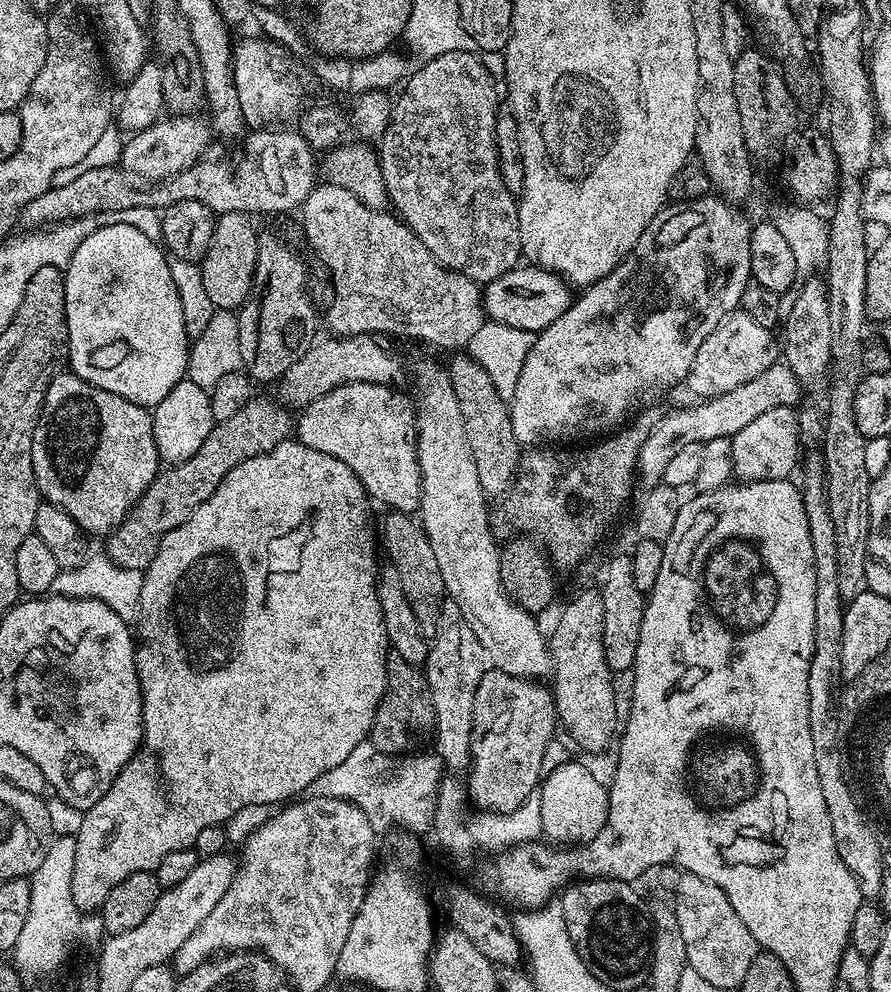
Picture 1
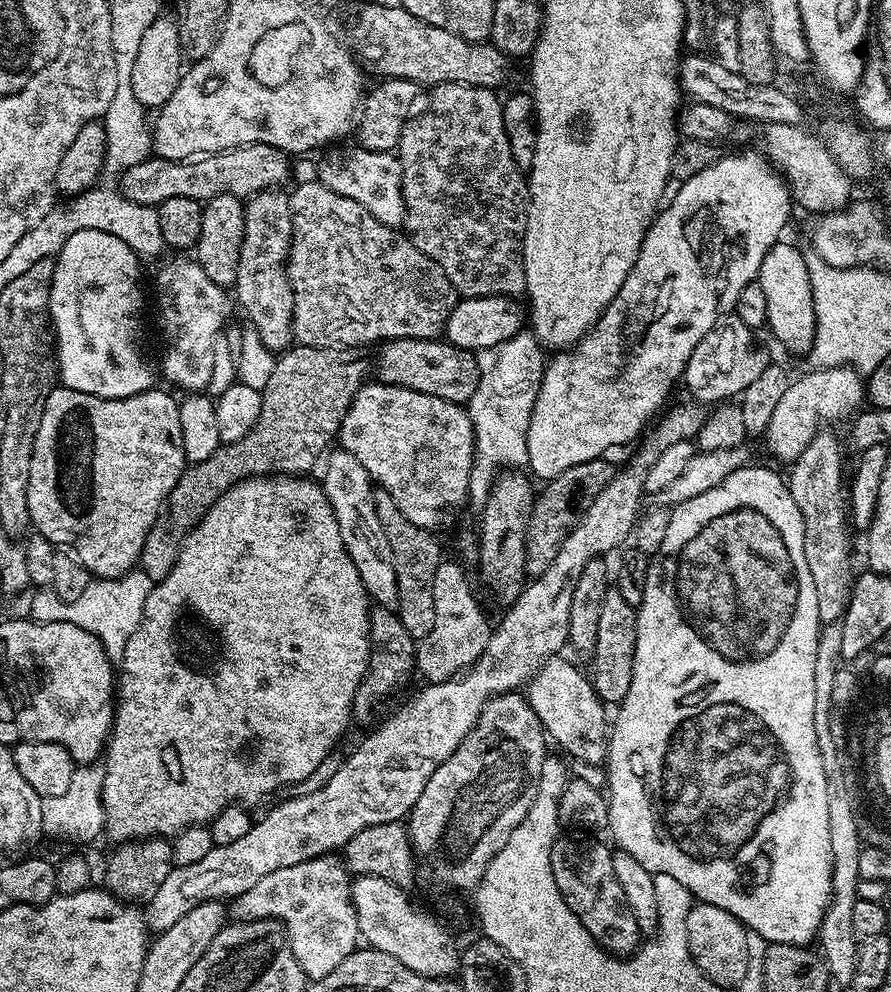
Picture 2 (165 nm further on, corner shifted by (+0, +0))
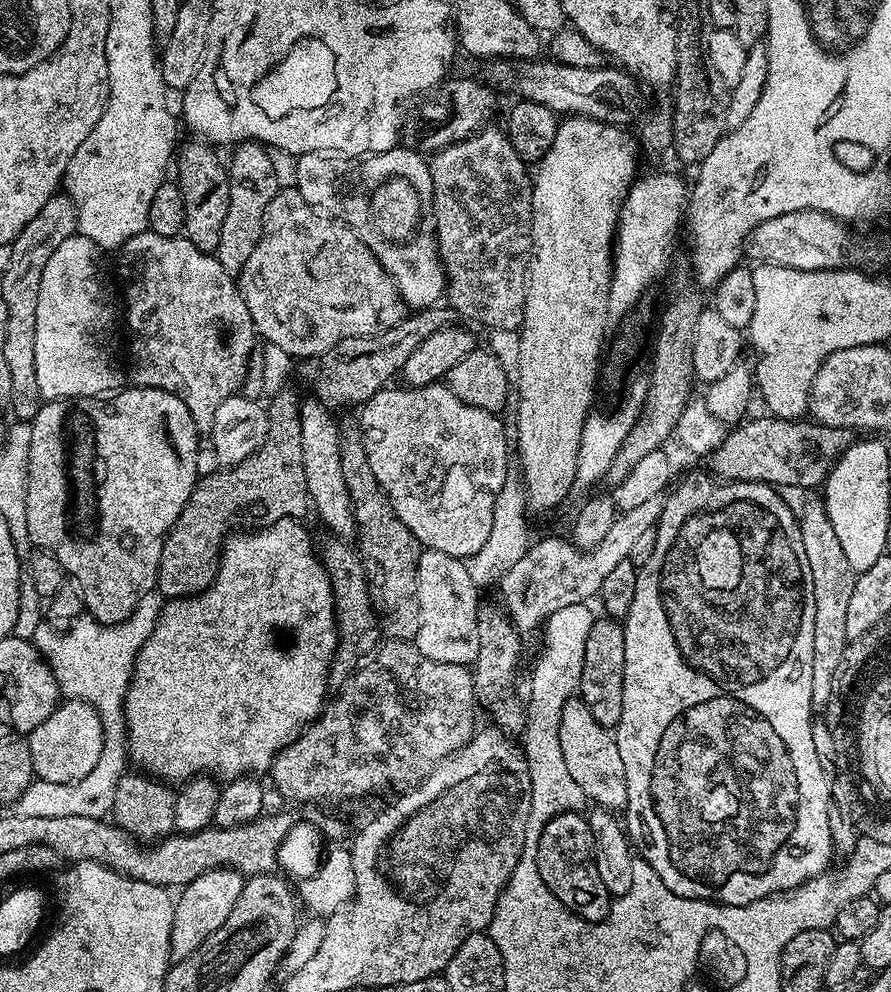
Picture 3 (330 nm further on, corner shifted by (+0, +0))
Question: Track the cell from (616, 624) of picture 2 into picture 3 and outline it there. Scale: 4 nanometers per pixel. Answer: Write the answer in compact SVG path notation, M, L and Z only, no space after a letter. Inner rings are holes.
M596 618L593 622L593 626L590 627L590 634L586 637L586 650L585 650L585 661L582 662L582 674L584 679L581 680L578 689L579 699L583 700L584 705L594 714L594 718L602 725L603 728L612 730L615 729L616 725L619 724L622 718L622 690L624 689L624 667L626 666L626 634L624 633L623 623L616 618Z

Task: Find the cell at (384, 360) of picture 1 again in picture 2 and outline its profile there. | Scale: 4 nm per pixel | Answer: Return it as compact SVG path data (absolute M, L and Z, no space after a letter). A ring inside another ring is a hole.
M402 338L379 345L380 353L374 356L374 376L382 384L398 386L406 390L418 390L418 394L430 394L445 402L467 405L468 399L478 390L478 366L475 355L463 352L460 348L443 339L415 340Z

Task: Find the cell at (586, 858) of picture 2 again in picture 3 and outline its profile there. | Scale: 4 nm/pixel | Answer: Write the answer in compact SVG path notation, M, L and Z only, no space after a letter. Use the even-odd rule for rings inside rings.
M561 810L557 816L550 818L540 835L536 865L538 874L542 874L542 882L550 886L554 898L558 898L562 906L595 924L607 918L614 897L606 890L602 874L598 874L596 837L590 830L587 815L579 816L576 812Z

